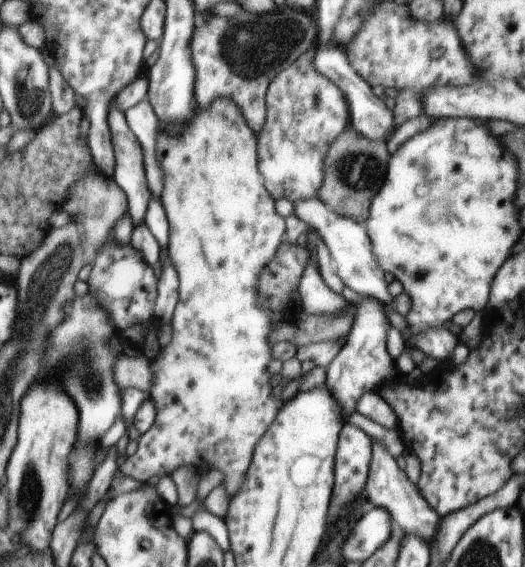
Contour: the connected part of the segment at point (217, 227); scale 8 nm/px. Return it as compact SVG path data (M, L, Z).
M230 99L217 100L211 102L205 110L197 112L197 126L189 126L179 138L167 136L161 126L157 132L157 158L163 170L163 188L160 195L160 204L163 208L168 223L168 244L166 252L169 261L179 278L179 302L175 306L171 324L171 340L162 348L159 346L158 354L154 359L149 360L152 377L150 390L148 391L149 400L153 401L156 411L153 425L138 438L137 450L133 456L125 457L125 461L118 466L118 472L125 478L137 480L145 484L151 476L171 475L177 465L202 465L207 466L209 470L215 470L222 473L222 485L225 494L231 500L239 491L243 483L245 472L249 467L251 456L255 444L267 430L267 426L273 422L277 412L286 404L287 400L280 400L271 396L271 386L269 386L269 374L265 372L267 362L271 360L271 346L267 342L269 334L269 324L271 324L271 314L265 310L265 307L259 306L260 292L257 288L257 280L260 280L260 273L270 264L270 261L276 256L278 249L283 243L283 234L285 234L285 222L281 216L277 216L276 210L273 210L272 196L269 196L264 187L264 180L258 170L257 143L253 132L244 122L244 116L241 115L239 108L234 106Z

